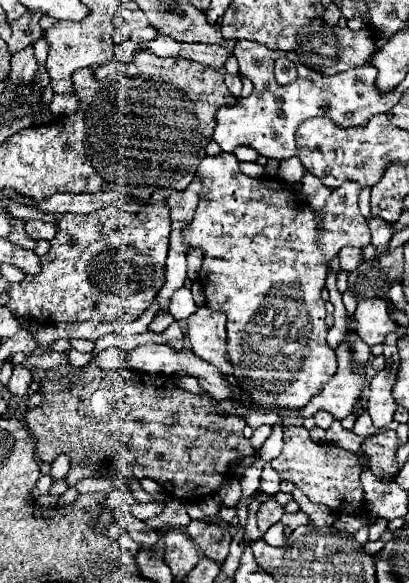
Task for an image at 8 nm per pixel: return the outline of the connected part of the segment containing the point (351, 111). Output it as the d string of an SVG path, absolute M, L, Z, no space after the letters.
M239 41L233 47L233 55L239 61L241 75L249 77L255 87L249 97L239 99L235 105L223 105L217 111L213 141L223 151L233 151L237 145L249 145L267 159L283 161L295 155L297 127L309 117L323 115L331 117L341 127L359 127L373 115L387 113L393 107L393 91L385 95L375 91L377 69L371 63L351 67L345 73L335 75L323 75L303 63L297 63L297 81L291 85L279 85L275 81L273 63L277 57L291 57L289 51L269 49L267 45L255 41Z

